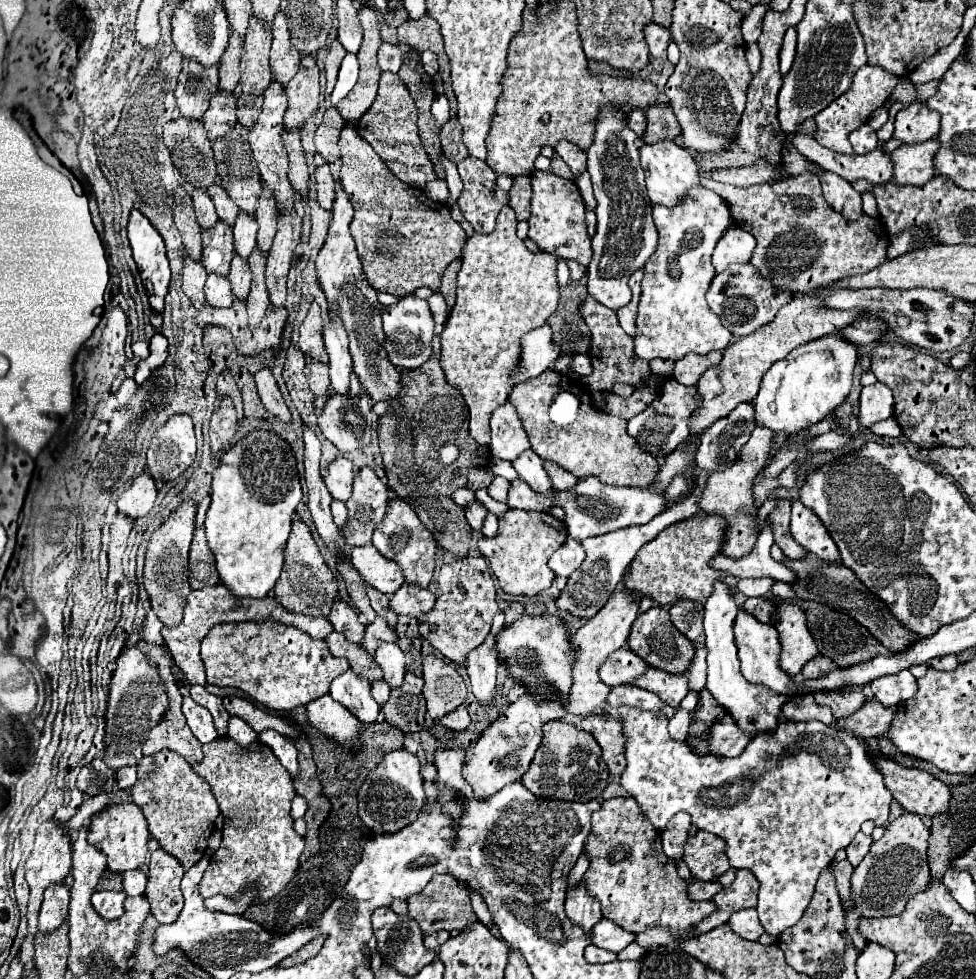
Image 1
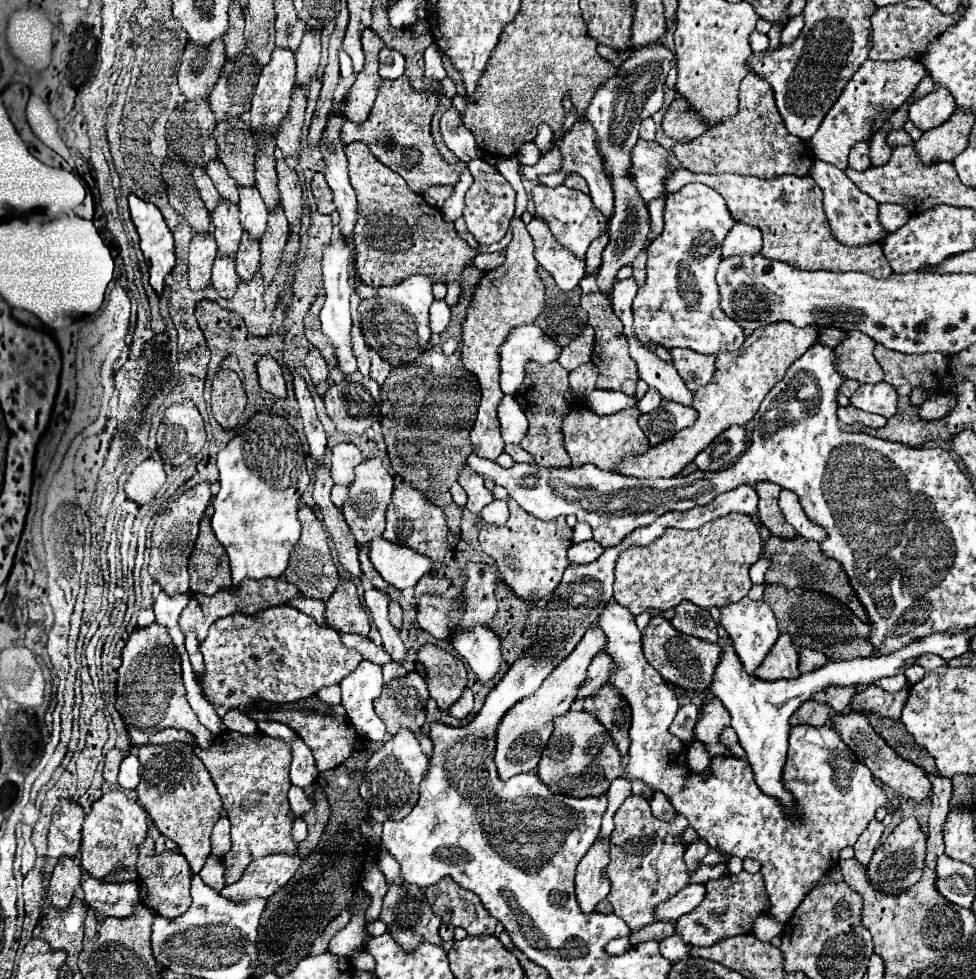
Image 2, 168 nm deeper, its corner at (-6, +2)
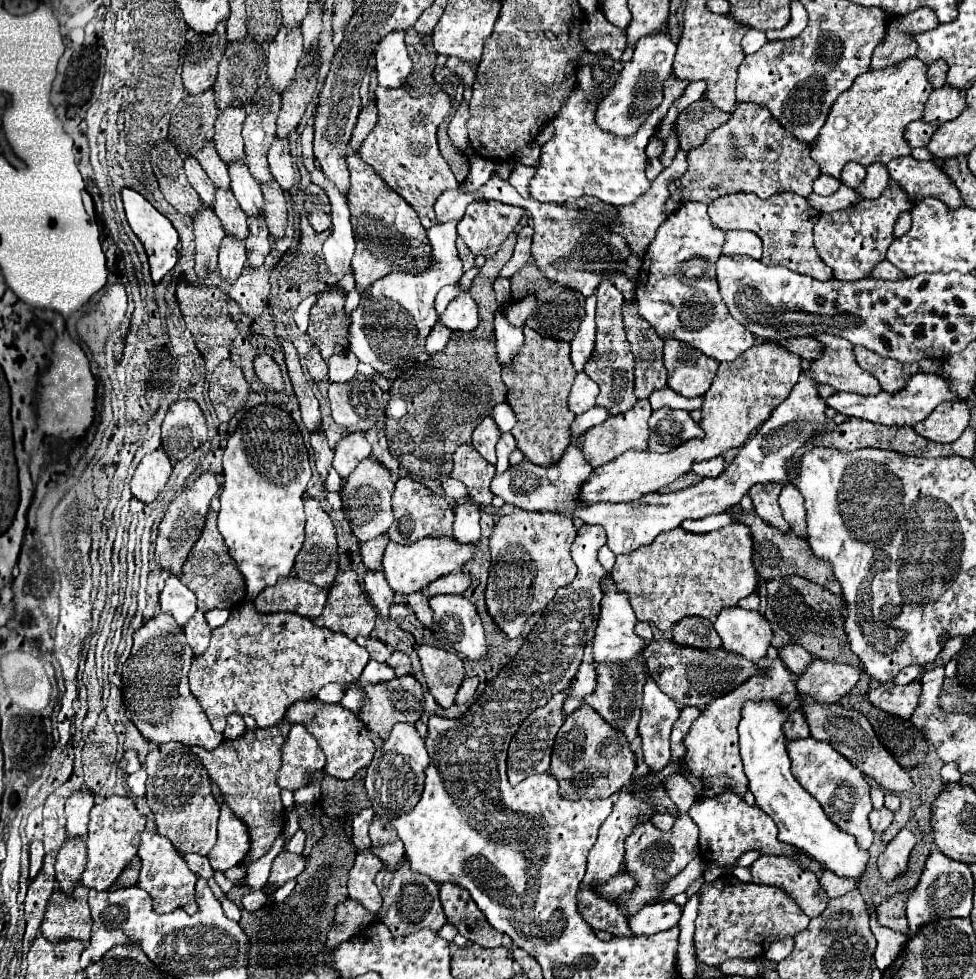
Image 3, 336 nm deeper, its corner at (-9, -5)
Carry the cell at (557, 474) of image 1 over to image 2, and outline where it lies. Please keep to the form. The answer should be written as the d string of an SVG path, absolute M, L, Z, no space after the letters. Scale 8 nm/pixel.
M552 360L550 364L528 362L524 384L516 390L514 398L522 406L522 412L528 418L528 432L526 432L524 440L520 442L520 446L540 466L568 468L570 456L564 448L564 436L562 436L562 418L572 408L572 394L570 394L570 386L568 386L568 370L564 370L558 364L558 360Z

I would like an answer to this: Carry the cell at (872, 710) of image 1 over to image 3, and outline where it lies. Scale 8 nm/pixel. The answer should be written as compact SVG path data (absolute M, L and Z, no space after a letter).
M913 681L909 685L889 685L889 687L877 687L869 689L867 699L881 711L887 711L891 715L909 719L917 707L917 699L921 693L921 683Z

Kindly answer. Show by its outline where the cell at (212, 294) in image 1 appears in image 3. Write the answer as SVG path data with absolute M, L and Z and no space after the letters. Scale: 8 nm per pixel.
M223 239L219 249L219 273L227 283L235 283L245 267L245 245L235 239Z

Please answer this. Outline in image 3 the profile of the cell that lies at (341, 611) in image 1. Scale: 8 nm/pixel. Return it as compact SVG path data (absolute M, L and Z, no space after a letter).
M343 571L337 575L333 587L329 589L325 609L321 617L315 619L315 623L319 627L345 633L349 639L355 639L357 635L371 635L375 627L375 617L377 613L367 595L361 593L355 573Z

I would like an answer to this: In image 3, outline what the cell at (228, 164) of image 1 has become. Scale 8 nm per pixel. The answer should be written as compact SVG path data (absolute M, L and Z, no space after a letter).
M227 109L219 113L215 121L213 141L215 141L219 157L225 163L245 161L245 149L243 149L243 137L241 137L243 121L245 121L243 109Z

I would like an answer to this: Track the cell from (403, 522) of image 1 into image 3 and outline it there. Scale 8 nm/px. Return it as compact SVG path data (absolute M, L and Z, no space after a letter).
M401 477L395 485L395 493L393 493L393 513L395 513L395 521L389 527L387 535L393 543L399 545L411 545L423 537L453 537L453 509L449 507L447 499L443 495L437 495L435 491L427 489L423 483L407 477Z

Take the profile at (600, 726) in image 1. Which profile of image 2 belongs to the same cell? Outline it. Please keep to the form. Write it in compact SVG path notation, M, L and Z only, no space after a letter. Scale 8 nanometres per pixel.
M606 682L596 694L584 700L584 710L594 714L600 720L600 724L616 740L620 754L626 756L628 746L630 746L628 728L630 728L632 714L630 714L630 706L624 700L624 696L610 682Z

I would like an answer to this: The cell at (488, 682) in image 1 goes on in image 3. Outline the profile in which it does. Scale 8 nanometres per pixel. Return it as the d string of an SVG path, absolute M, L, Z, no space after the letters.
M435 595L429 599L431 609L433 609L433 635L437 639L437 631L459 631L459 639L453 643L453 649L463 655L469 661L481 661L487 657L489 653L489 645L487 645L487 637L483 631L483 623L481 617L477 613L477 607L465 599L463 595Z

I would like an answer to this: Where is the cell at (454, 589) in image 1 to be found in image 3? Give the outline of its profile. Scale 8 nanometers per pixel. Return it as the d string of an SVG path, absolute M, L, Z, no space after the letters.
M421 591L407 595L407 605L413 607L413 613L417 615L417 619L423 623L423 627L431 629L433 627L433 615L431 615L431 605L429 605L429 597Z

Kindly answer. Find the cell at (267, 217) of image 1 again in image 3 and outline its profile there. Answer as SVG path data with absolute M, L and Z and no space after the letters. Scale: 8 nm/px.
M269 89L269 103L251 103L249 105L249 115L247 115L245 123L243 123L247 167L249 167L251 175L255 177L255 181L259 181L261 185L265 185L271 179L271 171L267 167L267 151L271 147L271 139L275 137L275 129L277 129L275 121L279 117L279 109L281 109L281 97L271 95L271 89Z

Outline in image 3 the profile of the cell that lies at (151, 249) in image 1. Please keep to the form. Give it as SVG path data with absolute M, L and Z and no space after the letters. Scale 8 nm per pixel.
M123 189L123 205L125 205L125 213L127 213L127 221L133 229L133 233L139 237L139 241L145 247L145 253L149 257L149 265L151 265L151 279L153 283L159 283L175 265L177 265L177 245L179 245L179 235L175 231L175 227L171 225L171 221L161 215L143 195L139 195L133 189Z

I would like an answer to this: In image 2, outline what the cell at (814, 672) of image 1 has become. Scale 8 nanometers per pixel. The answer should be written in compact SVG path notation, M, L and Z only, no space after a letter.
M798 648L798 668L800 672L812 672L820 666L824 666L828 662L828 658L816 650L808 650L808 648Z

